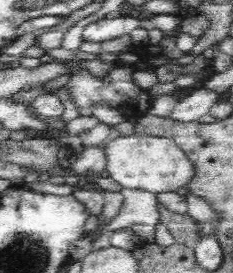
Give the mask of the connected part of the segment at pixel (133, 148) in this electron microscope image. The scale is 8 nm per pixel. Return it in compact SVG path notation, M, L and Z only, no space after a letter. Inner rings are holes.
M134 132L106 139L101 144L105 170L123 188L150 191L155 194L181 191L193 174L191 163L171 137Z

